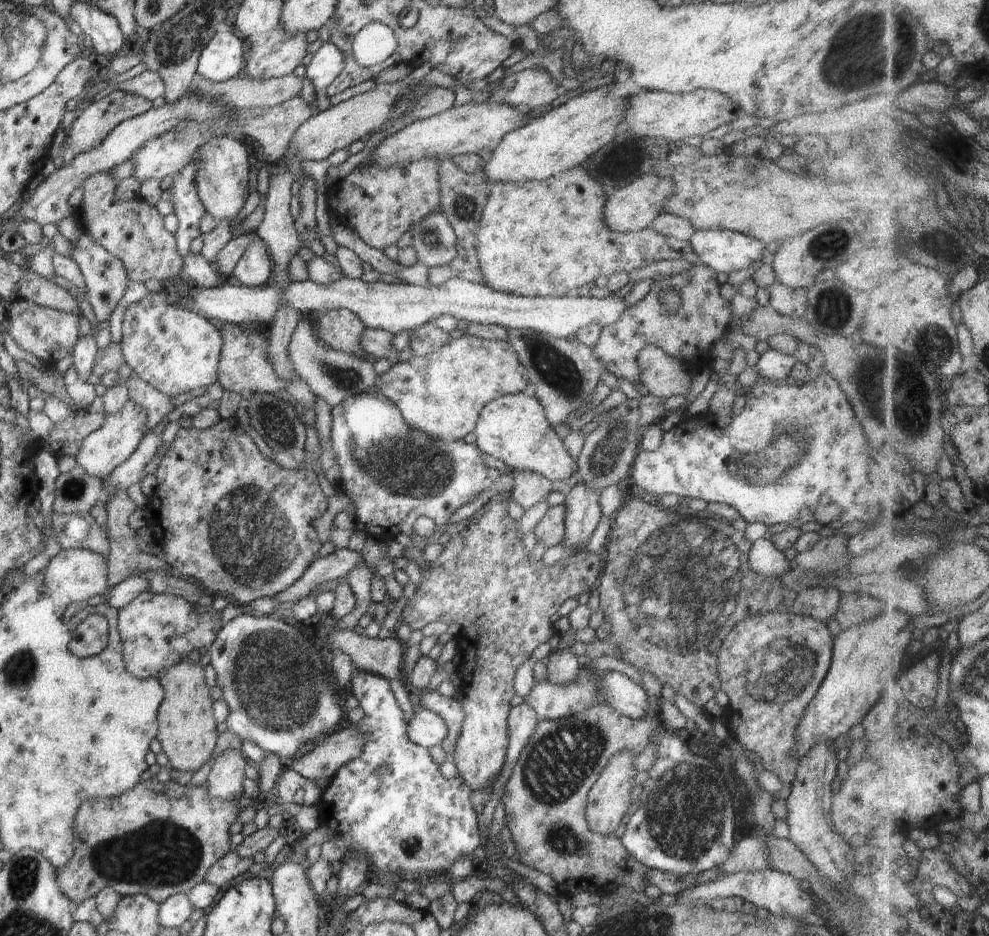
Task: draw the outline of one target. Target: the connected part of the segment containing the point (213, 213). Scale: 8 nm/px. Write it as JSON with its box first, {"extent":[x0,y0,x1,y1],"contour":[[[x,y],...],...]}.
{"extent":[194,136,250,222],"contour":[[[233,136],[218,137],[209,140],[204,146],[199,148],[198,156],[194,159],[199,160],[197,170],[197,195],[200,202],[204,205],[205,212],[208,213],[216,222],[220,220],[228,220],[236,222],[236,216],[240,214],[240,210],[244,206],[248,191],[248,175],[250,173],[250,164],[248,160],[248,152],[245,146]]]}

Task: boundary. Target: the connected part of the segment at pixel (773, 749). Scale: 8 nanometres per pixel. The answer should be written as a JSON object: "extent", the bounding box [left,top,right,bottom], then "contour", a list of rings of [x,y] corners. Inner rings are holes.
{"extent":[718,610,833,786],"contour":[[[794,610],[787,613],[754,614],[734,626],[723,640],[718,653],[721,690],[729,698],[724,718],[731,740],[739,742],[747,753],[755,755],[758,764],[774,772],[786,786],[795,779],[799,763],[796,755],[790,755],[797,744],[797,728],[831,665],[833,637],[827,623],[798,614]]]}

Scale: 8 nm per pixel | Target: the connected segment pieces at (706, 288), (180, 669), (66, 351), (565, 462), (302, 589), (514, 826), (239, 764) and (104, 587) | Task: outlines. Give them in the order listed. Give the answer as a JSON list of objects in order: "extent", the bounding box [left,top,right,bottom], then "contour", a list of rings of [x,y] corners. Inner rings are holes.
[{"extent":[591,263,732,386],"contour":[[[701,263],[692,266],[686,274],[653,278],[656,283],[644,299],[629,306],[614,324],[601,327],[600,338],[591,351],[600,358],[604,369],[634,386],[641,384],[637,356],[646,345],[661,347],[690,370],[710,368],[712,348],[729,330],[732,302],[722,298],[721,292],[726,287],[717,281],[715,270]],[[667,288],[675,289],[681,298],[680,306],[673,313],[665,309],[660,298]]]},{"extent":[156,656,218,773],"contour":[[[188,656],[175,665],[167,666],[156,676],[165,692],[164,700],[157,710],[157,739],[169,758],[168,764],[176,770],[195,773],[210,759],[218,742],[217,722],[212,712],[214,702],[204,673],[204,667],[200,663],[194,664]]]},{"extent":[6,299,80,366],"contour":[[[16,299],[12,302],[10,311],[6,314],[10,321],[8,333],[18,344],[30,352],[32,356],[36,356],[48,366],[54,366],[56,360],[66,358],[73,352],[73,346],[79,337],[80,315],[73,312],[64,312],[61,310],[43,307],[33,302]]]},{"extent":[474,393,577,483],"contour":[[[518,393],[502,395],[486,403],[480,411],[474,434],[479,450],[502,460],[509,471],[531,470],[553,483],[569,479],[577,472],[577,461],[563,443],[571,430],[567,423],[553,427],[546,418],[543,404],[536,397]]]},{"extent":[274,548,364,602],"contour":[[[348,548],[338,549],[323,558],[317,558],[300,576],[294,586],[282,590],[282,594],[275,594],[274,599],[282,602],[298,601],[304,595],[308,595],[316,586],[347,576],[349,572],[364,560],[361,552],[350,551]]]},{"extent":[501,703,659,898],"contour":[[[602,703],[585,710],[584,713],[560,721],[540,720],[522,749],[507,780],[506,793],[501,798],[505,806],[505,824],[510,830],[518,862],[532,866],[538,872],[549,874],[550,878],[557,882],[560,895],[571,898],[580,892],[589,892],[603,897],[605,893],[615,892],[621,884],[634,892],[644,892],[649,885],[644,876],[649,868],[632,857],[621,839],[614,834],[599,835],[590,830],[585,808],[589,790],[598,780],[608,759],[620,749],[630,749],[639,755],[658,728],[659,713],[659,708],[653,704],[653,707],[649,708],[649,714],[642,721],[637,721]]]},{"extent":[204,749,248,802],"contour":[[[226,749],[217,756],[204,786],[209,795],[224,800],[232,797],[238,797],[239,802],[244,800],[242,783],[246,763],[248,760],[242,752],[235,749]]]},{"extent":[42,547,110,615],"contour":[[[80,547],[57,552],[48,566],[42,570],[48,594],[57,608],[56,613],[62,615],[72,602],[82,602],[96,594],[105,596],[110,589],[107,583],[108,561],[108,556]]]}]

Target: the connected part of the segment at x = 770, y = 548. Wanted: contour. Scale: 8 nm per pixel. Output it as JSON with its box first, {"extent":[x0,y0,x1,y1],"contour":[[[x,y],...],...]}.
{"extent":[749,538,796,578],"contour":[[[763,538],[752,542],[749,565],[754,572],[768,578],[783,577],[792,568],[796,568],[794,560],[788,559],[771,540]]]}

